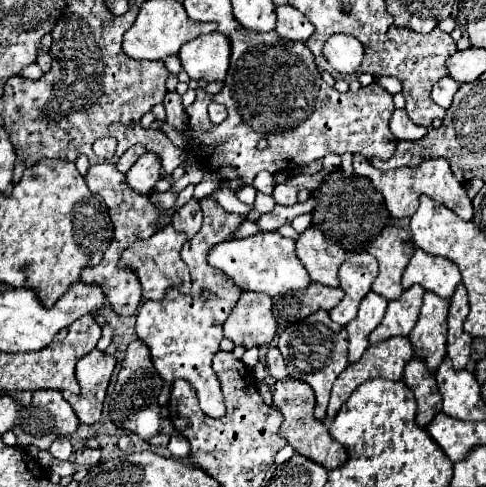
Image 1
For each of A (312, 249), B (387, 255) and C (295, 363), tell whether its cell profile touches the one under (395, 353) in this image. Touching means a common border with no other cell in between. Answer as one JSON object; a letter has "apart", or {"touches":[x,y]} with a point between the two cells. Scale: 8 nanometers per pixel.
{"A":"apart","B":"apart","C":{"touches":[333,385]}}

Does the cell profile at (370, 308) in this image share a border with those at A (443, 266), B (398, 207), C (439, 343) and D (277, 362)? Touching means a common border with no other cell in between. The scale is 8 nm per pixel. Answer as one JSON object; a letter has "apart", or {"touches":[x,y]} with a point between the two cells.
{"A":"apart","B":"apart","C":"apart","D":"apart"}

